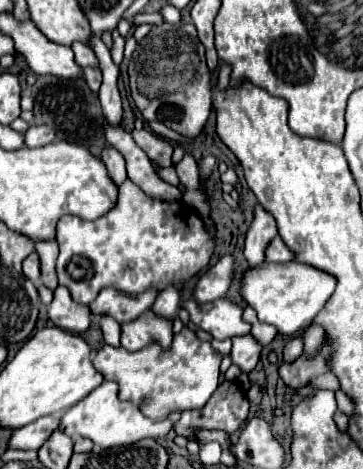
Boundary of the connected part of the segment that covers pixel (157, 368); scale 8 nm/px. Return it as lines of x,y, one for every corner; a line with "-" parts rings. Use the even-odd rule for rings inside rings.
188,328
174,336
174,344
166,352
160,350
158,344
140,352
126,352
124,348
104,344
94,358
96,370
120,386
120,398
144,402
144,414
156,420
168,418
172,410
202,408
220,382
220,362
222,356
214,352
210,342
198,342

